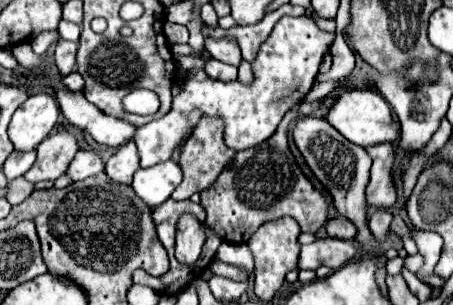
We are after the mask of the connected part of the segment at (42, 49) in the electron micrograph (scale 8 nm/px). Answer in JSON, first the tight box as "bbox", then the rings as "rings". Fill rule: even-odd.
{"bbox":[30,31,60,55],"rings":[[[46,31],[46,33],[38,35],[38,37],[34,39],[34,43],[30,43],[30,45],[32,45],[32,51],[34,51],[36,55],[42,55],[42,53],[46,53],[46,49],[48,49],[52,43],[56,43],[58,39],[60,39],[60,33],[58,33],[58,31]]]}

